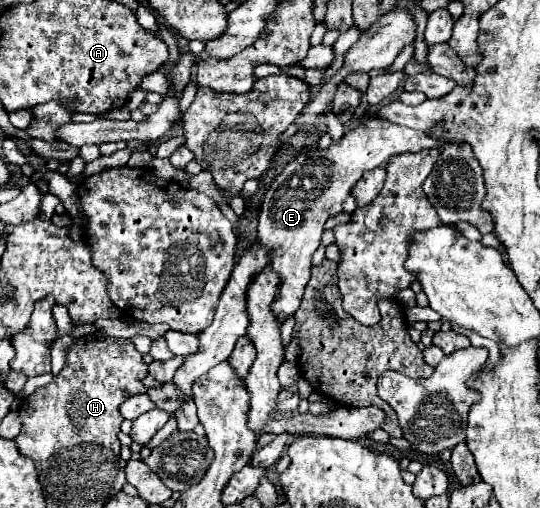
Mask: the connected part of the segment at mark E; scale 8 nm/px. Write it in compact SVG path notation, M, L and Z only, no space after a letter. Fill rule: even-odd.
M369 118L365 124L349 130L343 140L329 150L313 150L299 154L267 188L259 208L259 242L271 248L271 270L281 276L281 294L273 302L275 316L285 322L287 316L295 314L303 290L311 276L311 256L321 244L323 224L329 216L341 212L343 200L349 196L353 184L363 172L383 166L401 152L419 152L423 148L439 148L443 142L425 132L383 122L381 118Z

